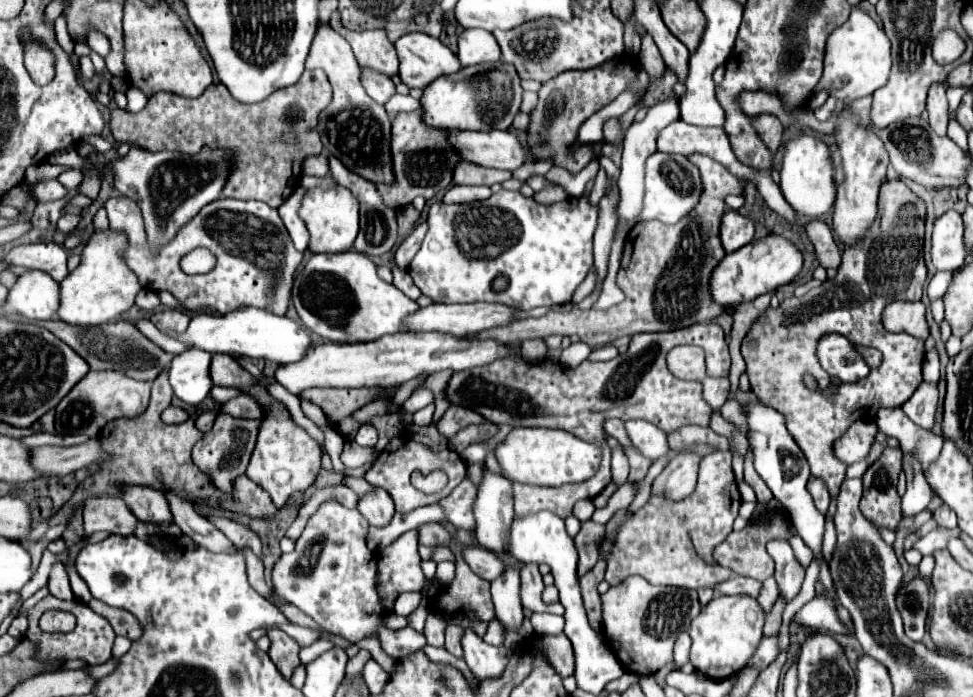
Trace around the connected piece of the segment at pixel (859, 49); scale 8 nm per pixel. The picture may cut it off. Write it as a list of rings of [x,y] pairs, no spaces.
[[[851,7],[849,19],[837,27],[827,39],[825,51],[825,71],[817,89],[827,89],[831,97],[841,99],[861,99],[873,95],[879,87],[887,85],[891,71],[891,41],[885,31],[859,7]]]

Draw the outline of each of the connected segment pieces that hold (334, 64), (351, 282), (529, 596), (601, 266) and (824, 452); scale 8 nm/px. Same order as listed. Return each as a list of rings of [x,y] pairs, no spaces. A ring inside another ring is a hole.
[[[319,23],[317,35],[313,39],[307,69],[323,69],[333,87],[331,105],[319,115],[319,135],[323,147],[337,157],[349,171],[361,175],[373,183],[395,183],[395,173],[391,167],[391,121],[385,107],[375,103],[363,89],[359,75],[361,67],[349,47],[349,43],[337,35],[329,25]]]
[[[347,251],[341,255],[311,255],[311,259],[307,261],[307,265],[303,267],[303,271],[297,275],[295,283],[293,283],[293,305],[299,313],[299,319],[303,321],[303,325],[333,343],[367,343],[367,341],[375,341],[383,335],[393,335],[393,333],[403,333],[407,331],[403,327],[403,319],[407,315],[413,315],[415,311],[419,311],[419,305],[415,301],[411,301],[407,295],[403,295],[395,285],[385,283],[383,279],[379,279],[377,275],[377,265],[367,257],[367,255],[359,255],[357,251]]]
[[[525,565],[521,569],[521,605],[532,613],[559,613],[561,603],[545,603],[543,601],[544,583],[537,565]]]
[[[607,177],[607,193],[599,201],[599,223],[595,229],[595,267],[597,267],[597,281],[607,273],[607,257],[609,257],[609,247],[611,239],[615,233],[617,225],[617,213],[615,205],[619,205],[619,185],[617,179]]]
[[[885,181],[879,191],[879,211],[877,211],[875,223],[867,229],[867,235],[863,239],[859,239],[853,245],[845,245],[843,261],[839,265],[835,279],[821,283],[817,289],[811,289],[803,297],[789,297],[789,299],[781,301],[777,309],[767,307],[765,313],[761,313],[757,317],[757,321],[751,325],[749,333],[745,335],[745,339],[741,343],[741,355],[747,363],[745,373],[749,375],[751,391],[755,393],[755,397],[759,401],[763,401],[769,407],[775,407],[775,411],[785,415],[787,429],[793,435],[795,443],[805,453],[809,467],[811,467],[811,475],[821,479],[827,485],[831,497],[835,497],[839,493],[839,487],[847,473],[847,463],[843,463],[835,457],[833,443],[837,439],[841,439],[841,435],[855,421],[873,423],[877,419],[877,411],[881,407],[885,407],[885,409],[901,407],[923,381],[921,379],[921,365],[923,365],[923,357],[925,357],[923,341],[915,339],[907,333],[891,333],[881,323],[881,313],[889,303],[919,301],[923,295],[923,285],[927,279],[927,267],[923,261],[923,221],[925,221],[925,207],[907,189],[907,185],[903,181]],[[903,219],[907,225],[905,231],[909,235],[887,235]],[[829,333],[839,333],[839,335],[847,337],[849,341],[853,341],[855,345],[873,347],[873,349],[881,351],[881,355],[883,355],[881,365],[877,369],[871,369],[865,379],[859,379],[855,383],[839,383],[833,395],[823,393],[823,389],[827,389],[831,385],[831,377],[827,375],[827,371],[823,371],[823,367],[819,365],[819,359],[815,355],[815,347],[819,345],[821,335],[829,335]],[[807,373],[811,377],[815,377],[819,391],[807,389],[807,385],[803,381],[803,377]]]

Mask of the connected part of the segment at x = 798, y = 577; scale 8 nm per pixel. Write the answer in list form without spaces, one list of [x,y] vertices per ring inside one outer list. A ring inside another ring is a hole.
[[[771,541],[771,543],[767,543],[767,551],[775,559],[775,581],[779,587],[779,595],[789,603],[801,591],[805,571],[795,561],[789,543]]]

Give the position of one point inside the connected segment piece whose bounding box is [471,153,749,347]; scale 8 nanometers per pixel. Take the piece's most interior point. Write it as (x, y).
(665, 271)

